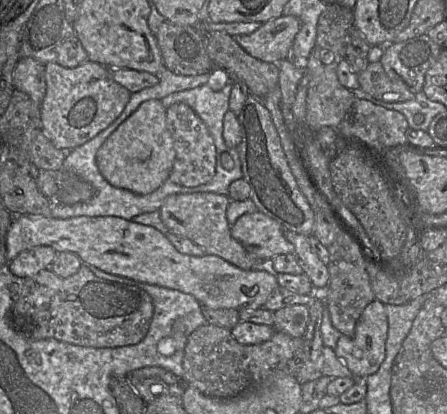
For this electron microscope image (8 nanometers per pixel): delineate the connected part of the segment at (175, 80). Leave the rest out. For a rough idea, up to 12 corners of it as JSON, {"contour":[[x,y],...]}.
{"contour":[[167,67],[157,84],[131,93],[120,124],[148,99],[208,83],[211,72],[177,74]]}

